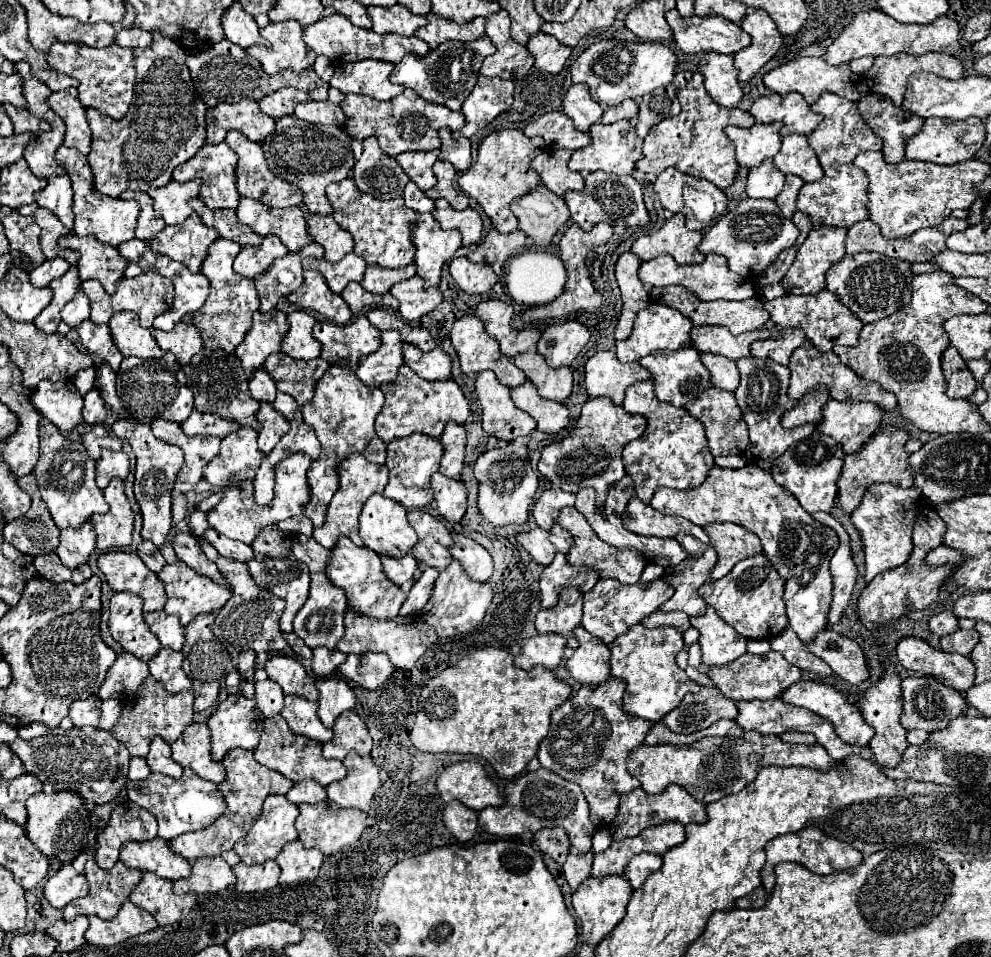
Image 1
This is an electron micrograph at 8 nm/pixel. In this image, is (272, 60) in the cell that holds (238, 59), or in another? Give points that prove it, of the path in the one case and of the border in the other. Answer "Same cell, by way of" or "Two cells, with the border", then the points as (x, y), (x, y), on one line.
Two cells, with the border (246, 49), (253, 58), (256, 58), (262, 64), (263, 70), (268, 75), (280, 74), (285, 70), (302, 72), (303, 70), (313, 69)

